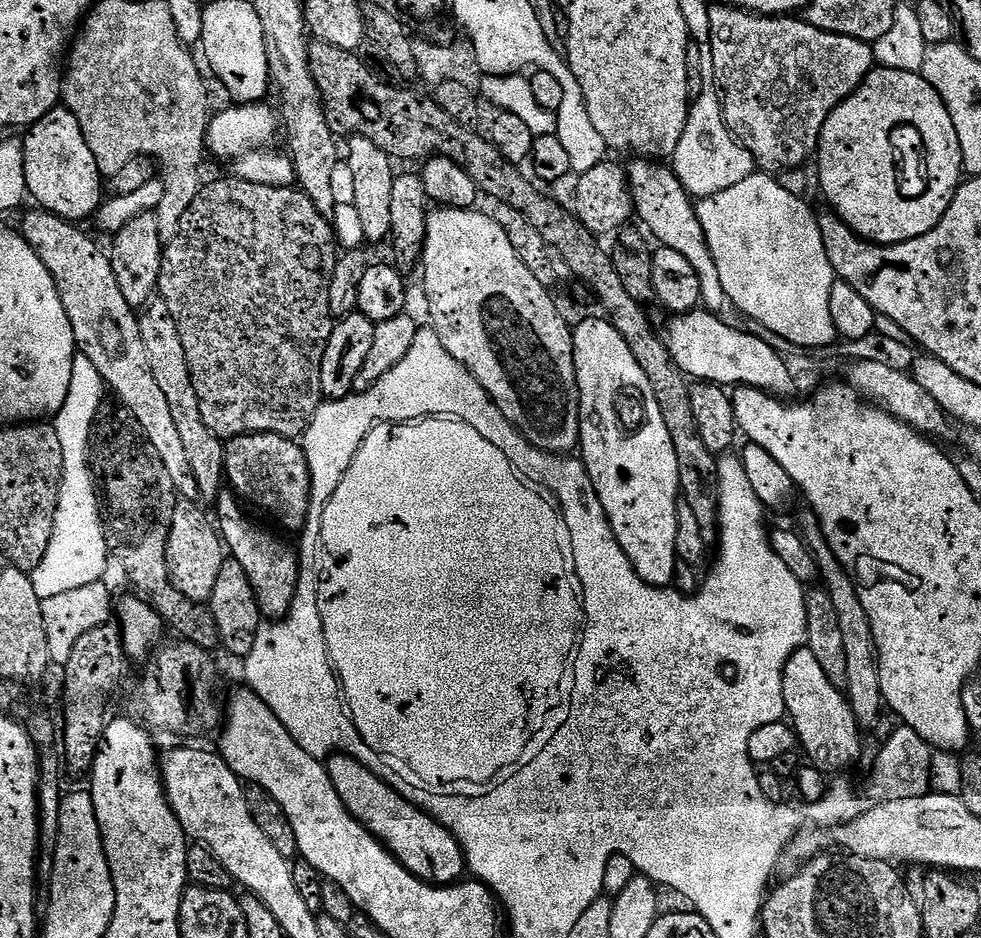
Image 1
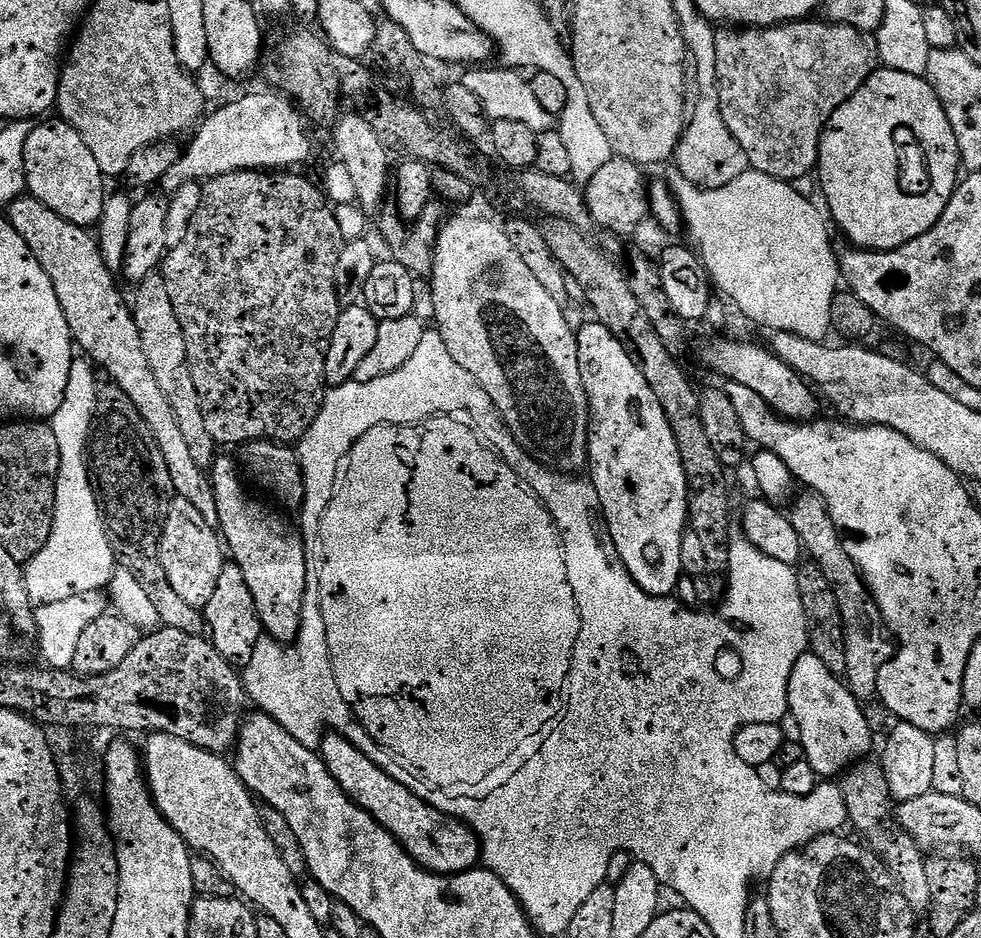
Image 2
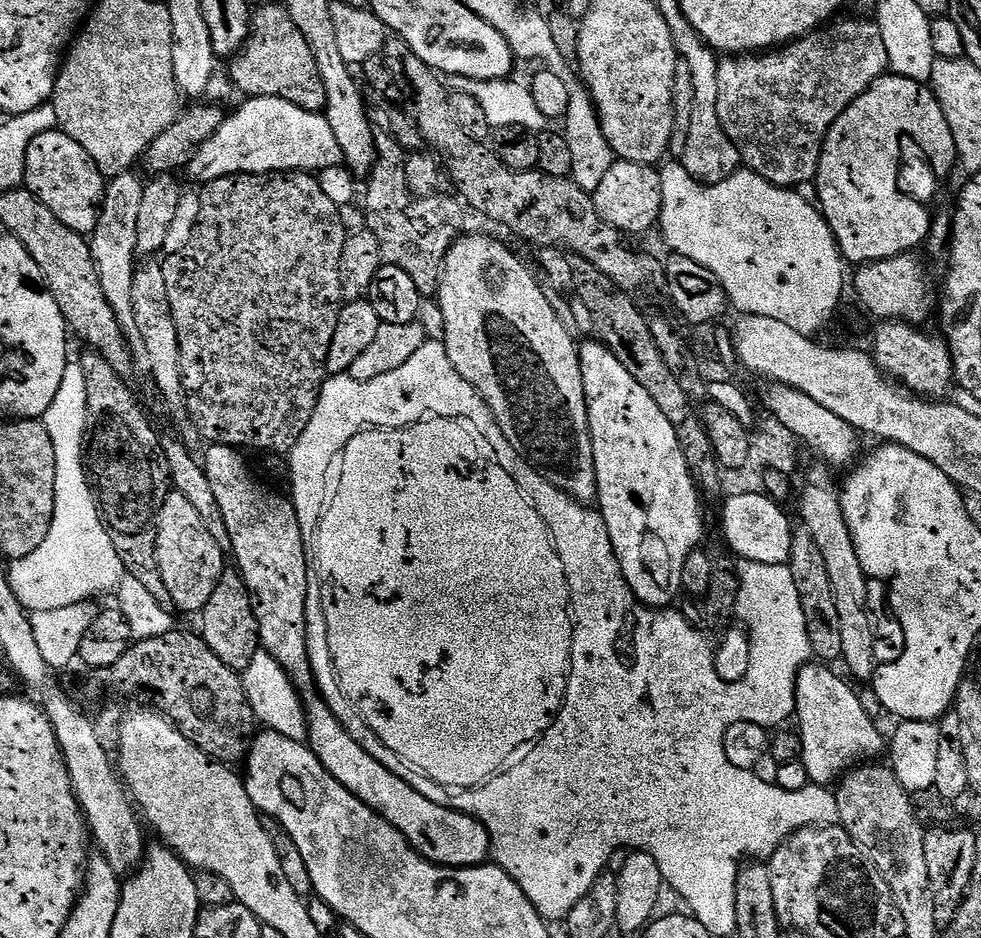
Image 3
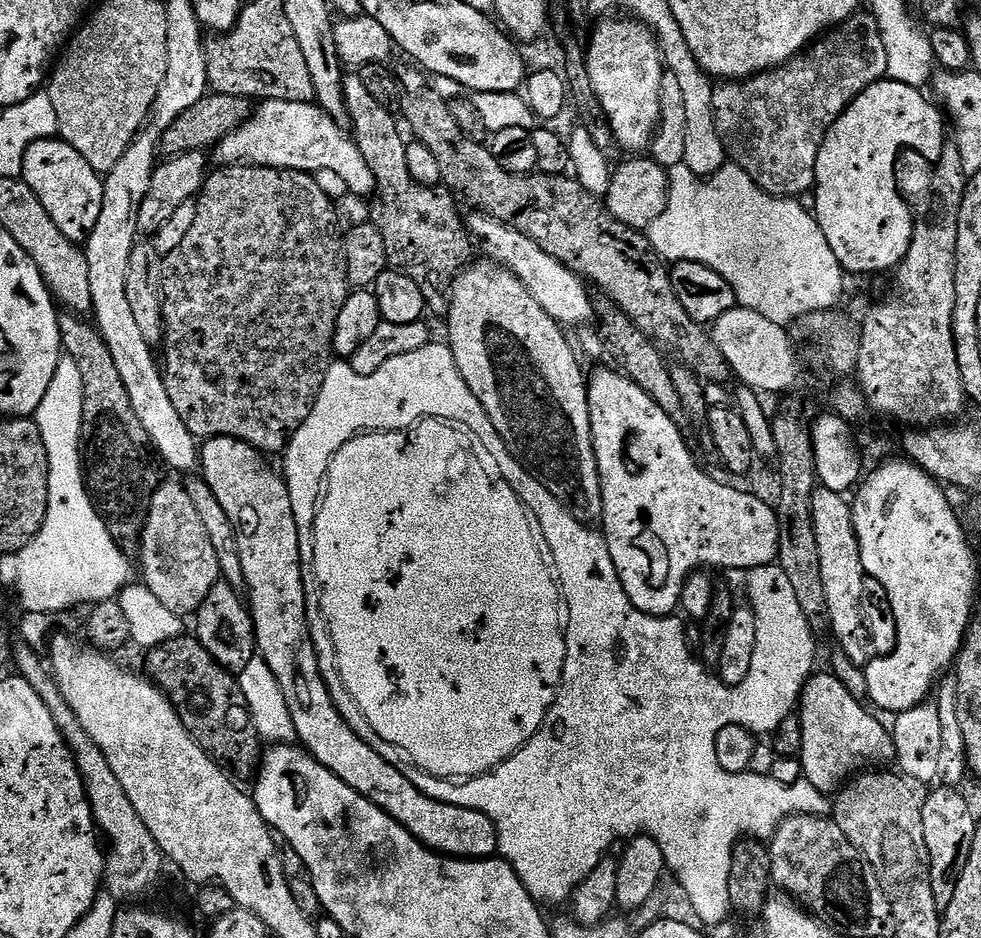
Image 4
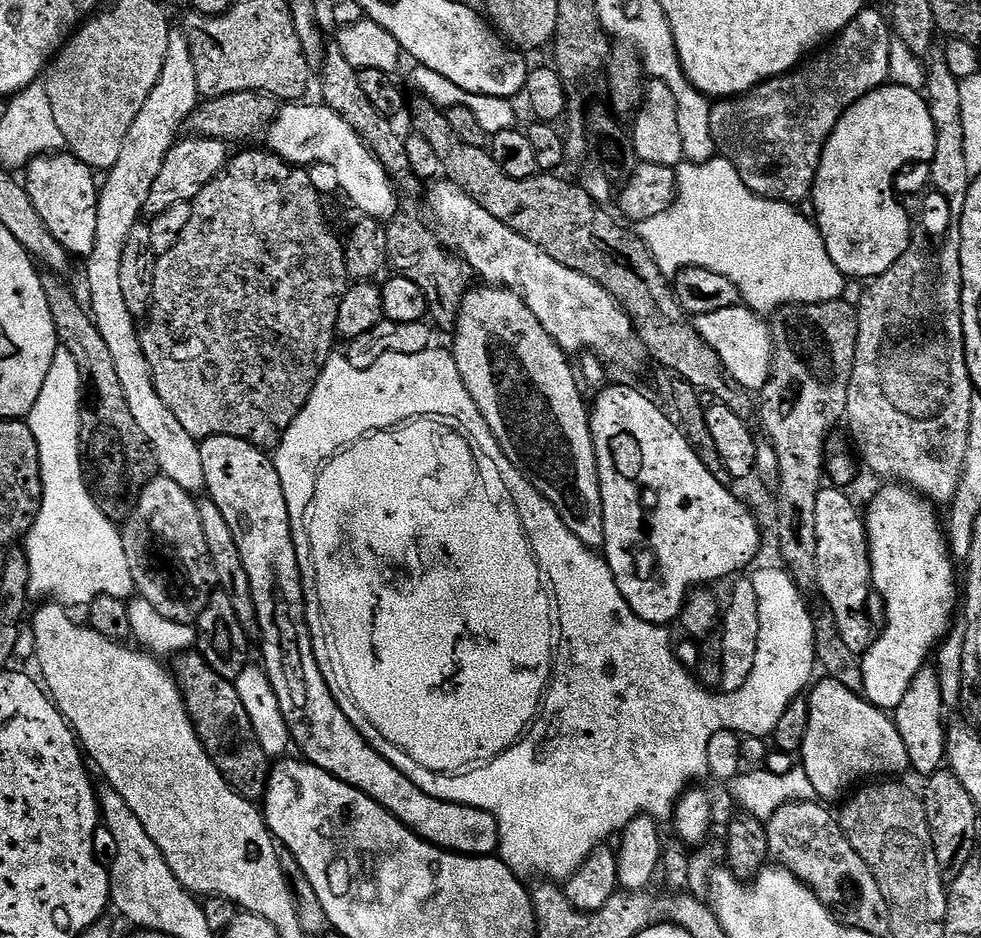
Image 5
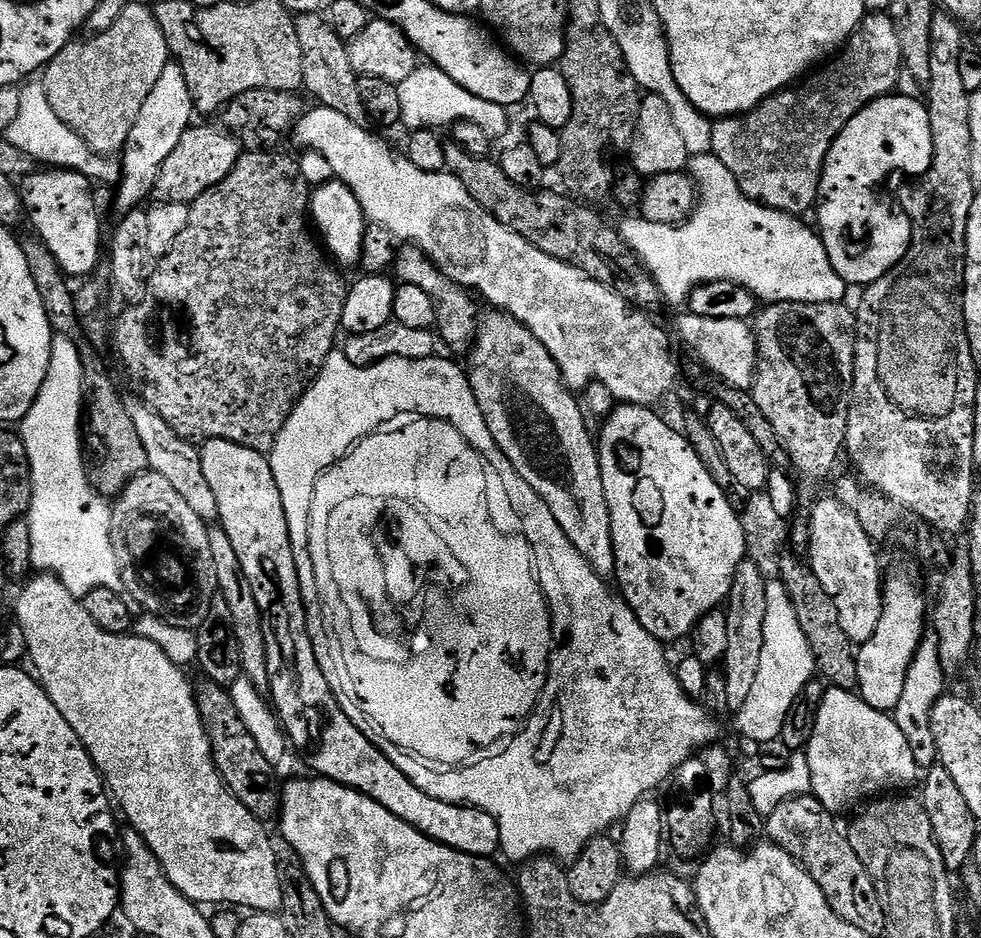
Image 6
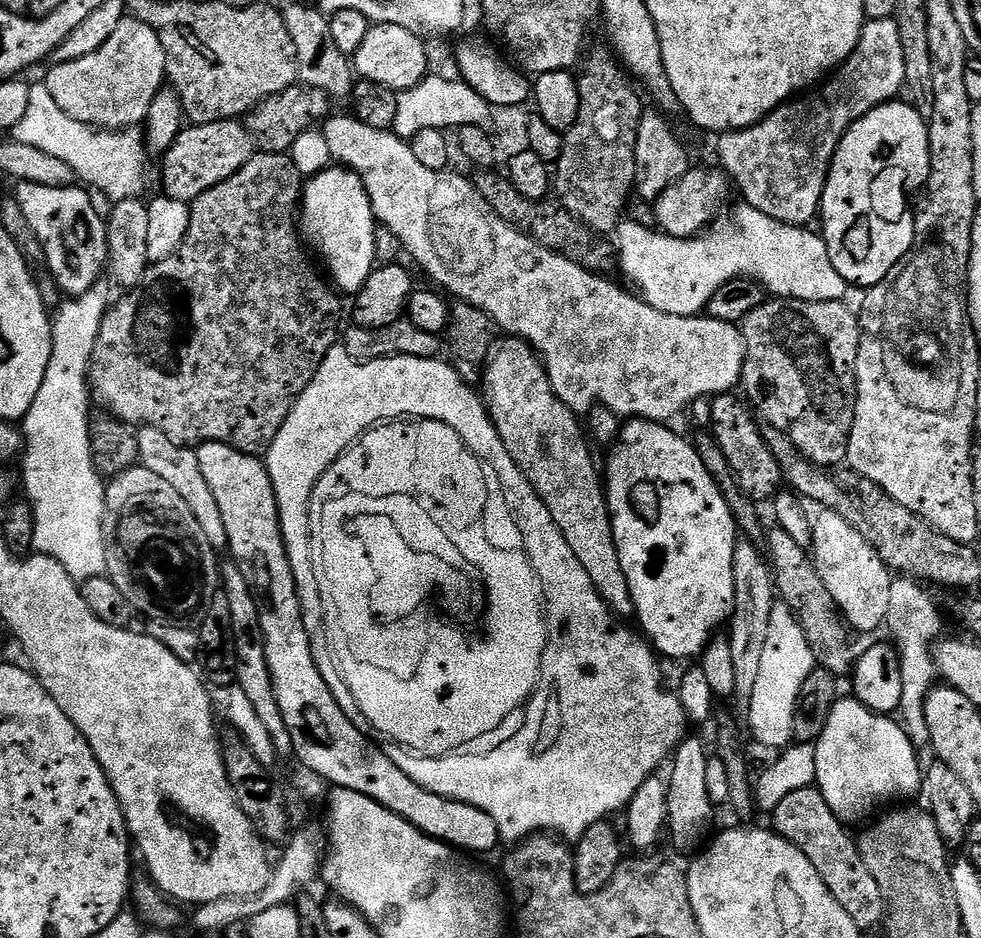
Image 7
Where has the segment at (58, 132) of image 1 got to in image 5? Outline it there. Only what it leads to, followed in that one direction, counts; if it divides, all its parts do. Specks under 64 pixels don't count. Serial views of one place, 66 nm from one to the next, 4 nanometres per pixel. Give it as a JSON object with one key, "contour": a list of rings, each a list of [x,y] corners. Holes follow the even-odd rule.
{"contour":[[[49,154],[31,160],[22,176],[24,189],[30,194],[30,202],[34,202],[34,210],[38,210],[38,218],[46,222],[46,230],[58,238],[72,258],[87,258],[94,250],[94,237],[98,235],[100,188],[92,172],[93,169],[77,156]]]}

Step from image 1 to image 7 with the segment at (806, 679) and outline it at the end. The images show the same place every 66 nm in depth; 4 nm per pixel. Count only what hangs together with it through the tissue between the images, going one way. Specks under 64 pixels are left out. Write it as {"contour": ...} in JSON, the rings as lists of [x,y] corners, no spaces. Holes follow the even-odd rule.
{"contour":[[[837,699],[826,718],[824,729],[819,738],[814,741],[814,747],[815,787],[819,788],[822,798],[826,798],[826,806],[830,806],[830,810],[834,810],[836,817],[845,825],[853,826],[852,824],[864,819],[867,821],[873,815],[871,812],[879,804],[888,804],[891,800],[904,802],[907,801],[904,800],[907,796],[912,796],[915,792],[917,795],[921,791],[922,764],[920,768],[920,760],[916,757],[918,755],[916,745],[891,715],[871,712],[861,700]]]}

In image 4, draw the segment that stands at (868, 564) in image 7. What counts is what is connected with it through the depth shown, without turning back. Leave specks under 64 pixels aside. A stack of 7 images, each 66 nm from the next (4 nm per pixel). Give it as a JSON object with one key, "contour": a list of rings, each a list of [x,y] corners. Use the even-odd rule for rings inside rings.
{"contour":[[[817,487],[812,496],[812,525],[814,538],[818,538],[818,558],[822,558],[822,586],[826,586],[826,602],[832,619],[831,635],[836,635],[839,651],[844,652],[850,662],[867,666],[874,659],[874,651],[868,628],[864,625],[864,616],[860,613],[864,604],[866,577],[852,521],[851,503],[839,492]]]}

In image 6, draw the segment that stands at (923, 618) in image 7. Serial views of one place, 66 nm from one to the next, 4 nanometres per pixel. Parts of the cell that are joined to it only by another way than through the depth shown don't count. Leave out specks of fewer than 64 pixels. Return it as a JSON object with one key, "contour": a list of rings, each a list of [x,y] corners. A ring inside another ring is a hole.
{"contour":[[[925,635],[904,679],[902,698],[898,698],[898,706],[894,713],[898,730],[902,730],[902,735],[906,737],[910,751],[914,754],[914,762],[920,770],[927,770],[937,763],[934,732],[930,730],[930,714],[940,697],[945,695],[944,683],[946,683],[946,677],[940,661],[940,642],[935,635]]]}

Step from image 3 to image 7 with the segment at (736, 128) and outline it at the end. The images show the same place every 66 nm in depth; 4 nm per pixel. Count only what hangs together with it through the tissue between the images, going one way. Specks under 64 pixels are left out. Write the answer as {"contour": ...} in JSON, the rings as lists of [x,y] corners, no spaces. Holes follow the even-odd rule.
{"contour":[[[895,19],[868,20],[858,46],[823,83],[785,104],[779,104],[769,116],[764,116],[749,128],[723,133],[716,144],[716,156],[721,164],[719,167],[729,181],[734,182],[735,187],[736,184],[740,187],[744,195],[741,196],[743,203],[754,210],[762,210],[762,214],[783,224],[811,225],[811,220],[815,221],[820,211],[828,171],[846,130],[850,130],[850,126],[870,110],[897,99],[904,91],[905,78],[906,58],[902,58],[902,38],[898,34]]]}

